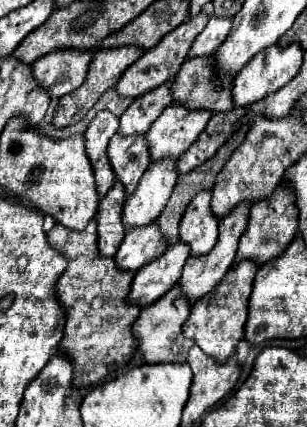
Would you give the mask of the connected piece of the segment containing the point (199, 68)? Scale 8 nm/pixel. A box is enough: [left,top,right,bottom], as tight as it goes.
[171,55,233,111]

